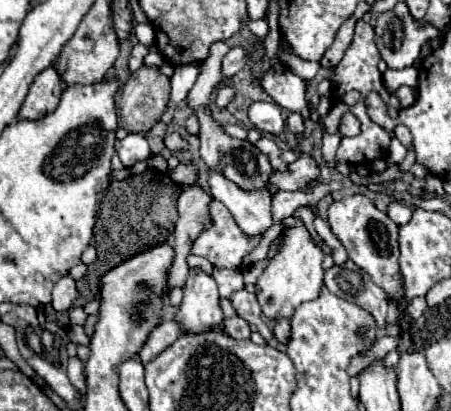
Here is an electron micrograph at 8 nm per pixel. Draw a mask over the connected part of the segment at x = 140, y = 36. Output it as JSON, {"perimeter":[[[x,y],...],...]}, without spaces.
{"perimeter":[[[139,23],[134,29],[134,34],[138,41],[144,45],[150,45],[155,40],[154,29],[150,24]]]}

